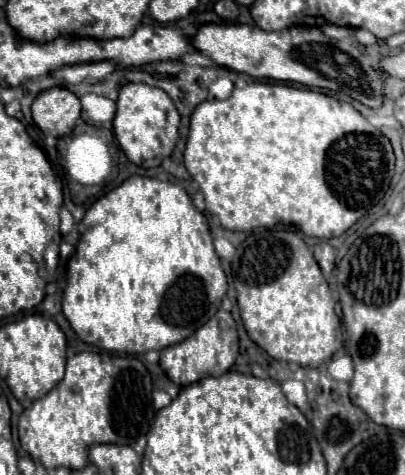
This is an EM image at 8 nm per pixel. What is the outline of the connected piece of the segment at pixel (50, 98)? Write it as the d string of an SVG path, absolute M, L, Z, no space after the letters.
M50 87L42 91L32 103L32 119L46 133L64 137L74 131L82 113L80 99L66 87Z

